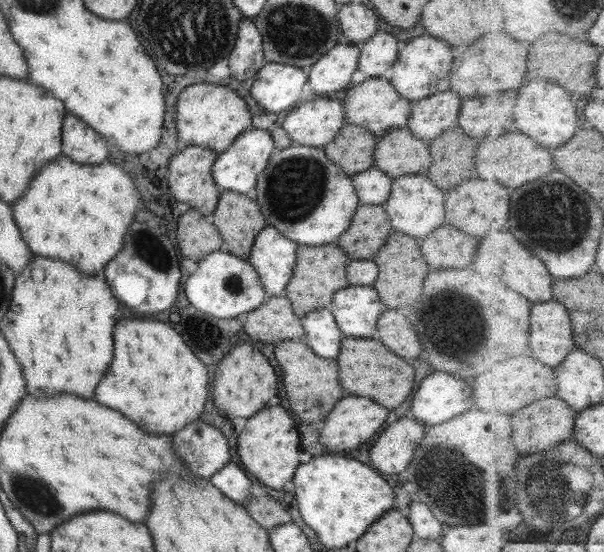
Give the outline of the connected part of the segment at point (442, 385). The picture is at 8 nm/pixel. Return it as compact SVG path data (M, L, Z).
M432 373L412 395L410 413L424 425L442 423L472 407L470 387L448 373Z

